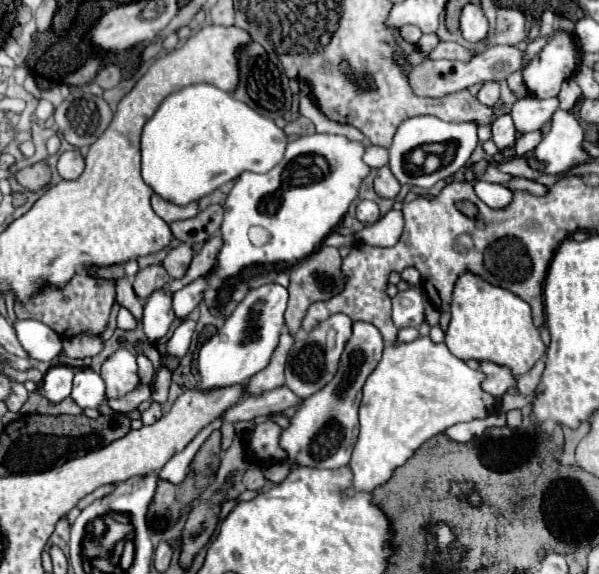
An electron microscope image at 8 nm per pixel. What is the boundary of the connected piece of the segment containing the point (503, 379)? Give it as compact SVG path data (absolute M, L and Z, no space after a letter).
M482 362L480 370L484 370L484 374L486 374L484 390L488 390L488 394L492 394L494 398L500 398L510 386L516 384L516 378L504 366L498 366L492 362Z

